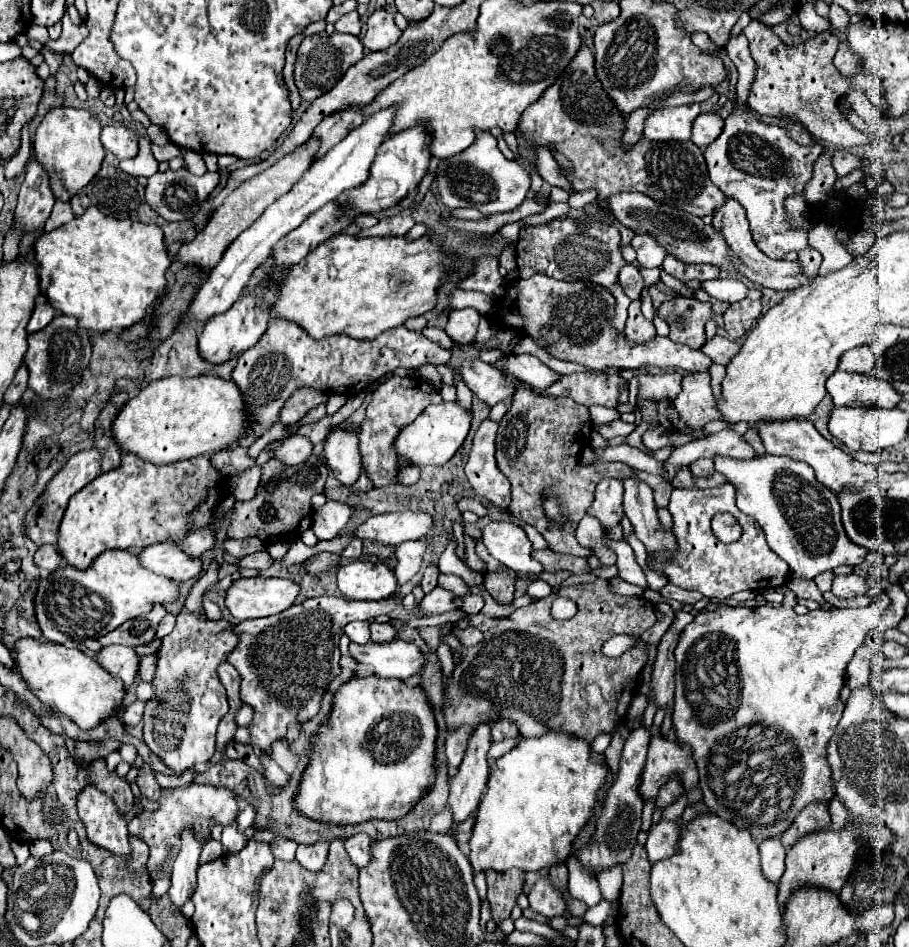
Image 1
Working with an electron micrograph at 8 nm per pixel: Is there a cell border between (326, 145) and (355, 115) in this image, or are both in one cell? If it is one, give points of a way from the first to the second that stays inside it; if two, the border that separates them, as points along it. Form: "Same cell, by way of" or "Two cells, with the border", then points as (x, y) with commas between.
Same cell, by way of (348, 119)

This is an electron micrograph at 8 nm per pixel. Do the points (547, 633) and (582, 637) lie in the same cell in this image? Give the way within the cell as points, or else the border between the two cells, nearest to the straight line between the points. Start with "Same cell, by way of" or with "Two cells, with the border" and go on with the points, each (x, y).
Same cell, by way of (565, 632)

